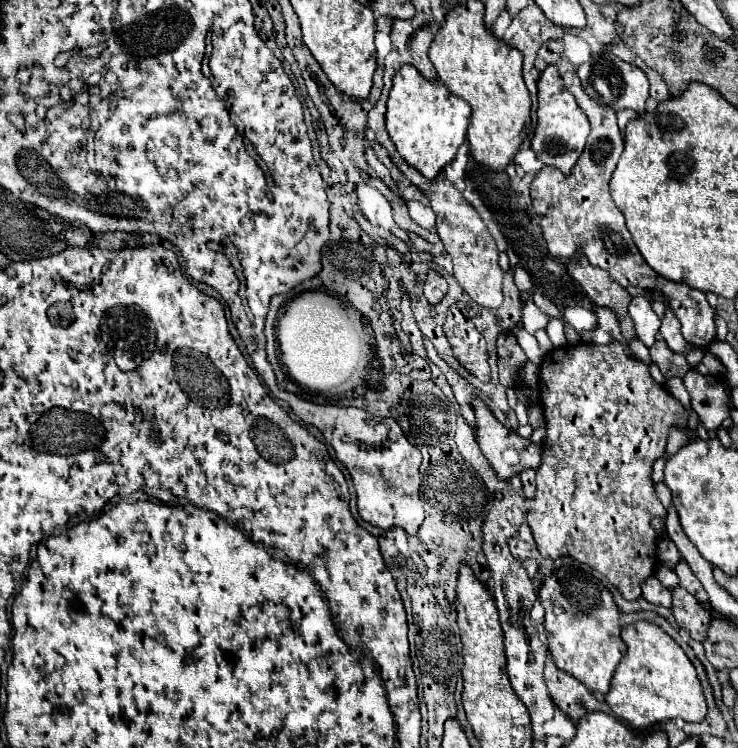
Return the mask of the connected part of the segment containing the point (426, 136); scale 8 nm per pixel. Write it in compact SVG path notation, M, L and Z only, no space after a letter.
M402 66L394 74L392 82L386 112L386 130L390 140L410 166L432 180L454 160L460 144L466 140L470 106L462 98L452 96L444 84L440 86L422 78L414 66Z

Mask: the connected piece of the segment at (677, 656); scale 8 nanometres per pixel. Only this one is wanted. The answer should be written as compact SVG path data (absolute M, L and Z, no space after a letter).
M634 622L622 628L622 640L628 650L620 660L606 704L616 716L634 728L646 728L654 722L682 718L684 722L702 722L706 716L706 700L696 670L684 650L656 624Z

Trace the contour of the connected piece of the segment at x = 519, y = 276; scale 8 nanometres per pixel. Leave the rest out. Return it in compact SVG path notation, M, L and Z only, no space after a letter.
M517 265L513 269L513 274L514 274L514 281L518 289L520 290L521 293L528 292L533 284L531 282L531 276L522 268L521 266Z

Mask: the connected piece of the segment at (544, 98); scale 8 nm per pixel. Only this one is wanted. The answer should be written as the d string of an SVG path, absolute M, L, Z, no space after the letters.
M548 66L538 80L538 124L536 124L536 132L532 138L532 150L536 152L536 156L548 164L548 166L556 166L558 170L562 170L564 174L570 174L572 166L576 164L576 160L580 158L586 138L590 134L590 124L588 118L580 112L574 96L566 90L556 66Z

